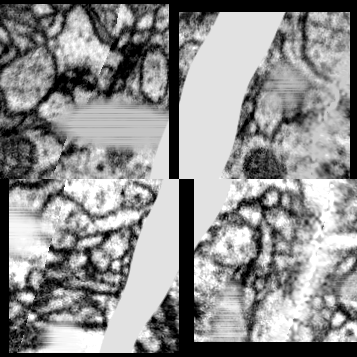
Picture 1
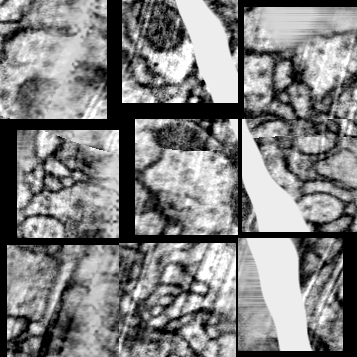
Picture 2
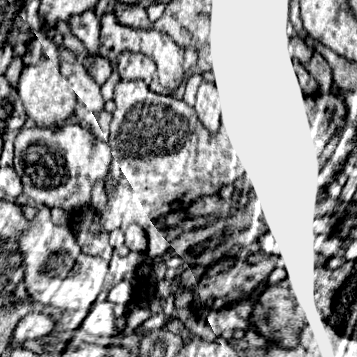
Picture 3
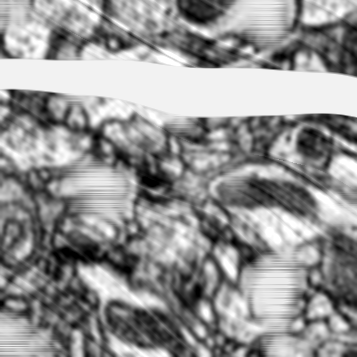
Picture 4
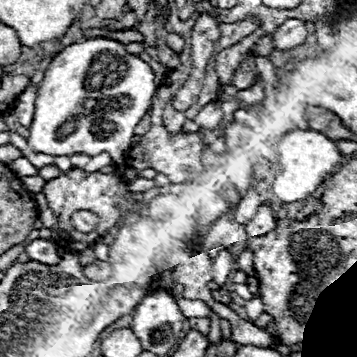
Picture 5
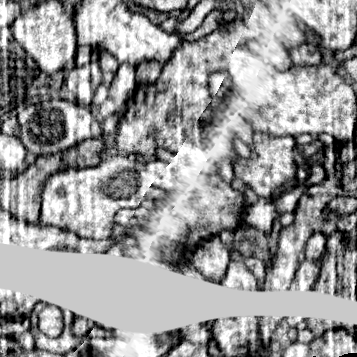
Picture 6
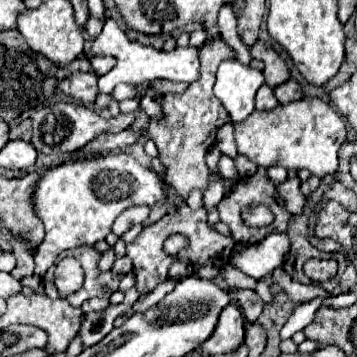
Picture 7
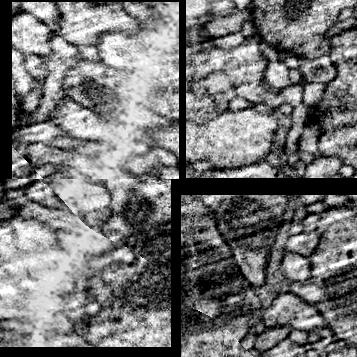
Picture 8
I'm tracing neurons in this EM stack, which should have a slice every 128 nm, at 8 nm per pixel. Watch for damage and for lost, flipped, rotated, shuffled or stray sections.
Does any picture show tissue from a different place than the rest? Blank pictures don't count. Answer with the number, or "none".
8

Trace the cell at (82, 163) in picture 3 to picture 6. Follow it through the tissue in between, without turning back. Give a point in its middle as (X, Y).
(51, 126)

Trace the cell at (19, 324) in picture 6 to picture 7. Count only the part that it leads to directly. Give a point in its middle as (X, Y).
(77, 201)

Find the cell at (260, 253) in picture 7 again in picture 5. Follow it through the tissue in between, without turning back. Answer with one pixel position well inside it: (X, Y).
(92, 95)

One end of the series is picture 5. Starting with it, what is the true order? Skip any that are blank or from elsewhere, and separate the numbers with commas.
5, 4, 7, 6, 1, 2, 3

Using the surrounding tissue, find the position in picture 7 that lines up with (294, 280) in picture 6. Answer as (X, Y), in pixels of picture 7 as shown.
(280, 320)

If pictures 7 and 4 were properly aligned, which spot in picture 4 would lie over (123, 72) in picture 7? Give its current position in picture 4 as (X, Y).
(249, 59)

